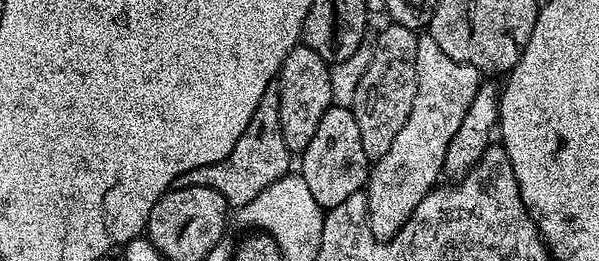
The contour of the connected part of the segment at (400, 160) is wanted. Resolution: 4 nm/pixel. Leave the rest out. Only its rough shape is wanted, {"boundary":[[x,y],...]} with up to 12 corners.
{"boundary":[[418,35],[415,102],[370,167],[370,228],[389,240],[443,176],[483,83]]}

